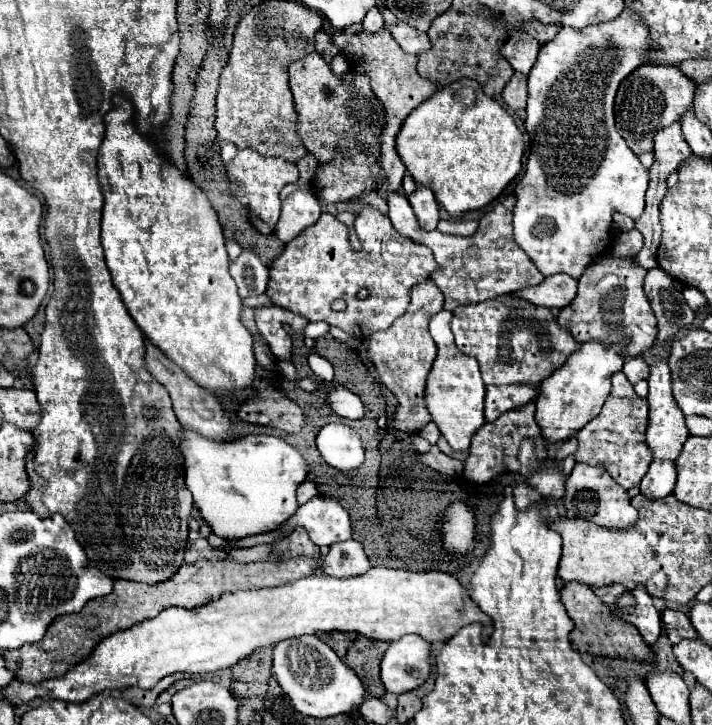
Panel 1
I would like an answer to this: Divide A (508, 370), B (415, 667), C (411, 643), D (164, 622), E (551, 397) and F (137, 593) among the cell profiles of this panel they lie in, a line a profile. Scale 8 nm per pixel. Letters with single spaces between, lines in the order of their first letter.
A
B C
D
E
F

